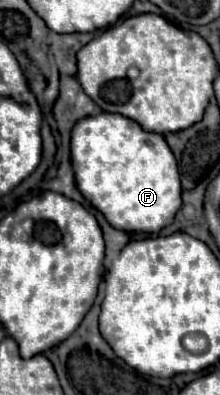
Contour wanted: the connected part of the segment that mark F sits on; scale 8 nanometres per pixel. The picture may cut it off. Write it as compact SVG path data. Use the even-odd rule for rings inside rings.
M100 113L80 119L72 129L72 167L80 193L106 217L106 221L126 233L158 233L174 221L182 205L178 165L164 137L144 131L136 121L118 113Z

